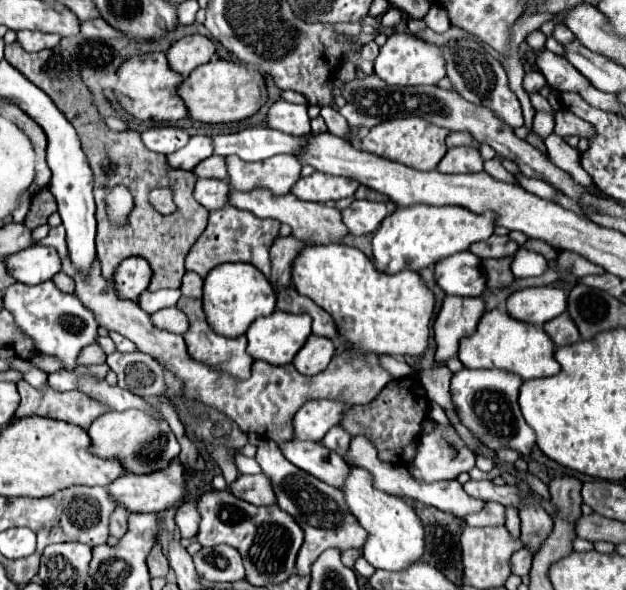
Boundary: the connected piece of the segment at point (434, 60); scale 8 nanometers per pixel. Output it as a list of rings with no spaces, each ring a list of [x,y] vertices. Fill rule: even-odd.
[[[392,33],[380,47],[380,55],[374,61],[374,73],[390,85],[436,85],[446,75],[446,65],[438,45],[426,43],[412,33]]]

